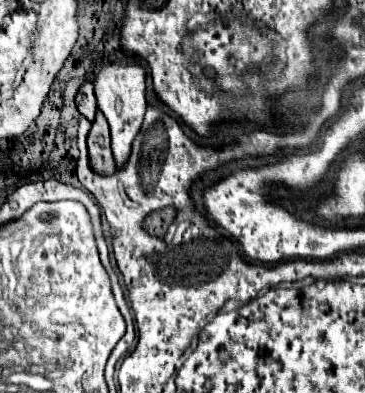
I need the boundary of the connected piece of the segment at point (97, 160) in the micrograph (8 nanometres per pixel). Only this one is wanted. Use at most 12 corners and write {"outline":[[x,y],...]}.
{"outline":[[97,110],[87,146],[91,166],[99,174],[111,174],[109,126]]}

